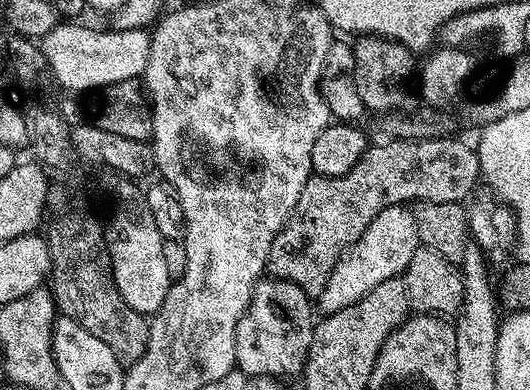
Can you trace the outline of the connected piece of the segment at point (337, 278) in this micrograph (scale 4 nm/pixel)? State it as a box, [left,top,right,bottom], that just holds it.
[316,205,420,316]

